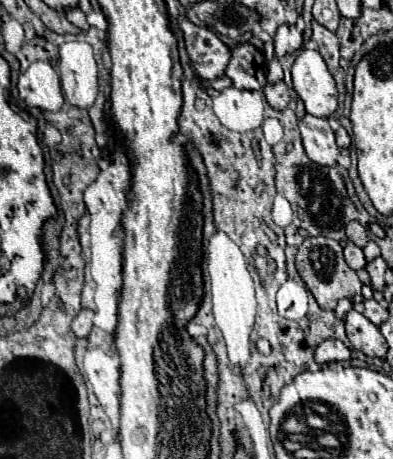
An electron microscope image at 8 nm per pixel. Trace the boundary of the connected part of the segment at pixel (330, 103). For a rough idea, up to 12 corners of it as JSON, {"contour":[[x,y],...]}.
{"contour":[[301,50],[293,90],[313,116],[337,110],[337,88],[317,50]]}

